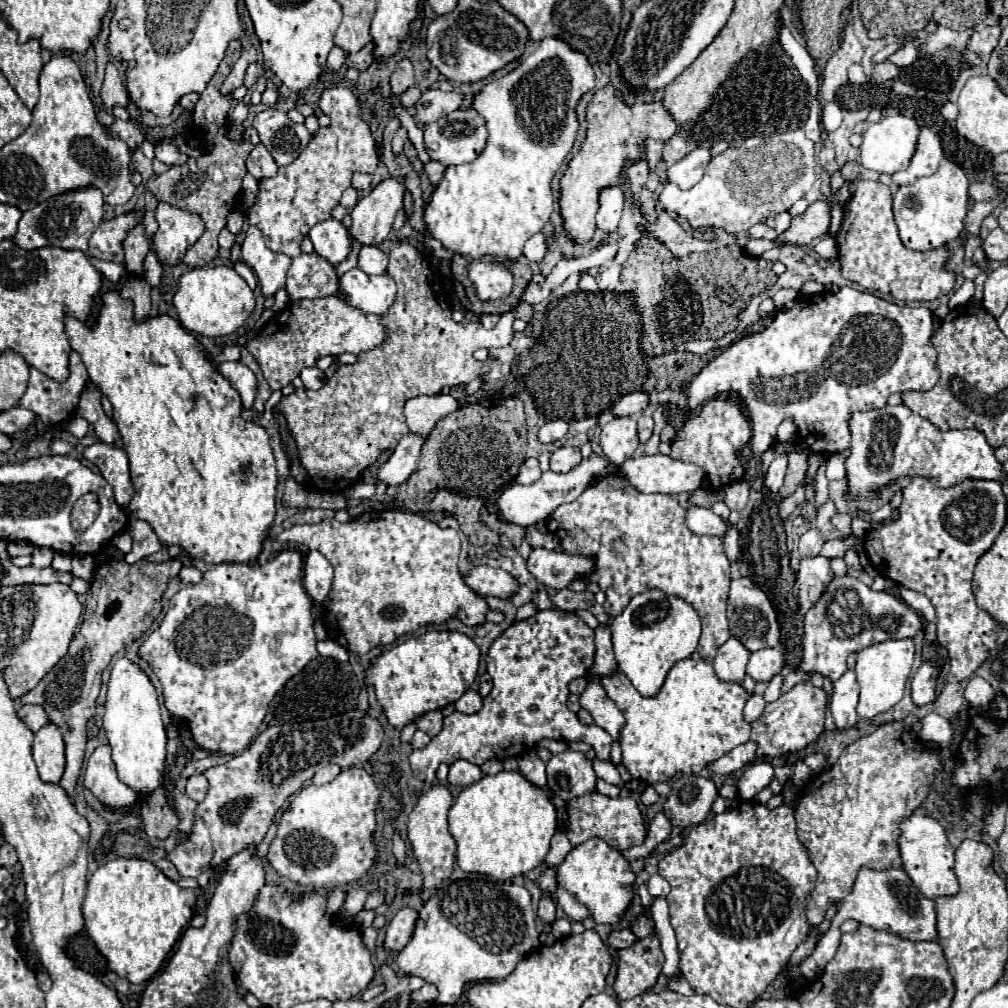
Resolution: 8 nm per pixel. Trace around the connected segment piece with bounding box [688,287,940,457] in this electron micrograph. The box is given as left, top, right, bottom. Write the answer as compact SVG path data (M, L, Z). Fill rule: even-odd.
M842 287L838 293L806 295L798 299L794 307L778 311L776 319L758 333L746 335L732 343L718 357L714 357L690 383L688 403L692 415L700 407L720 395L740 397L748 409L752 423L750 451L760 457L776 439L778 425L792 419L798 427L798 435L806 439L820 439L822 445L808 445L810 451L820 455L834 455L850 449L850 415L856 411L872 411L888 405L892 393L908 391L928 391L938 379L940 371L936 367L936 349L932 345L934 319L932 311L924 307L898 307L888 303L868 291L858 291L854 287Z

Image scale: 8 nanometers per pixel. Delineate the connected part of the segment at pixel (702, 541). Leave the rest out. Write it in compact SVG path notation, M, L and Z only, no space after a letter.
M620 471L598 479L588 487L574 503L560 505L546 521L550 533L560 539L560 547L570 555L584 555L594 561L590 575L580 579L586 583L598 583L606 593L604 611L614 619L630 603L630 599L648 589L660 589L666 595L674 595L694 607L702 619L702 637L697 651L704 659L714 659L718 647L730 637L726 605L730 591L730 561L724 553L724 543L720 537L696 535L686 525L686 509L670 495L646 495L634 489Z

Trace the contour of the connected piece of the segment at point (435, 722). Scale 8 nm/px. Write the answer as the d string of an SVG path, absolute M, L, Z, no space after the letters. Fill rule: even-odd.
M432 711L432 713L426 713L424 717L416 719L416 727L420 731L428 731L428 735L438 735L440 729L442 729L442 713L440 711Z

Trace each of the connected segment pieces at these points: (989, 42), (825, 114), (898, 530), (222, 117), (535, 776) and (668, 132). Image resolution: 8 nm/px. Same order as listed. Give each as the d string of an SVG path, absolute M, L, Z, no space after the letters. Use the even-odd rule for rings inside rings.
M994 25L986 27L980 32L974 32L970 37L970 49L976 51L983 60L988 60L998 44L1002 27Z
M826 103L824 109L822 109L822 125L824 125L824 129L830 133L830 131L838 129L840 123L842 123L840 107L834 105L834 103Z
M914 475L910 485L902 489L902 503L898 507L898 517L890 523L880 523L878 529L870 529L866 533L864 549L868 553L870 563L878 569L886 579L918 591L926 595L936 609L936 625L938 625L938 641L948 651L948 683L960 683L970 679L974 671L986 661L988 653L994 649L996 637L1000 633L1000 625L982 609L978 609L970 583L974 575L974 567L978 559L992 547L996 535L1002 531L1006 523L1006 497L1002 493L1000 481L982 481L982 479L966 479L950 489L942 489L930 483L926 477Z
M238 40L231 41L226 49L226 56L221 61L216 75L208 83L208 87L200 93L200 101L196 103L196 109L192 111L192 121L196 129L200 129L204 135L194 135L200 143L204 155L190 157L184 165L170 167L166 173L154 177L148 181L148 189L156 195L158 201L166 201L174 207L198 213L204 219L206 231L196 241L192 249L184 255L184 263L190 267L202 267L212 263L218 257L218 233L226 227L228 213L236 207L236 197L242 191L242 179L246 175L244 161L248 159L254 145L250 141L232 141L226 135L228 125L228 111L232 107L232 95L222 95L220 85L230 73L235 61L240 57L242 51L241 43Z
M530 749L522 757L518 757L518 765L520 765L520 773L524 773L524 777L528 777L528 781L532 781L534 785L546 787L546 773L544 773L546 765L542 763L542 759L536 755L534 749Z
M606 85L594 93L592 101L588 103L588 131L586 141L580 153L568 163L564 177L560 179L560 209L564 217L564 227L568 235L576 243L586 243L594 235L594 217L600 207L600 191L604 187L620 185L628 167L638 163L646 157L646 139L660 139L668 141L676 131L678 125L668 109L662 105L660 99L652 99L650 103L634 103L628 105L620 97L616 97L616 87ZM628 161L628 163L626 163Z

